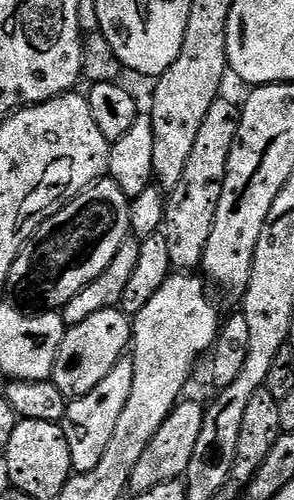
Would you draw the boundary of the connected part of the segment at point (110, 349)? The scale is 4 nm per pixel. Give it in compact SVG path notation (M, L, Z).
M119 308L94 312L94 316L89 316L82 320L82 324L69 326L65 329L64 339L58 348L58 356L54 360L52 369L52 381L62 392L65 398L81 398L86 396L98 385L114 368L114 364L119 358L125 357L129 353L132 344L132 323L133 319Z

